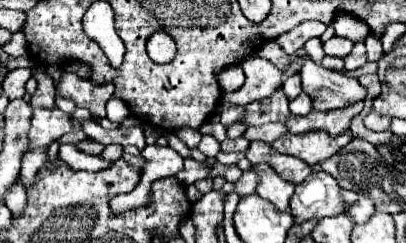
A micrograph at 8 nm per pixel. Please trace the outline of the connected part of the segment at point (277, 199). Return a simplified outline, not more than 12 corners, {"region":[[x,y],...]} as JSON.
{"region":[[252,165],[256,193],[286,211],[294,185],[268,165]]}

